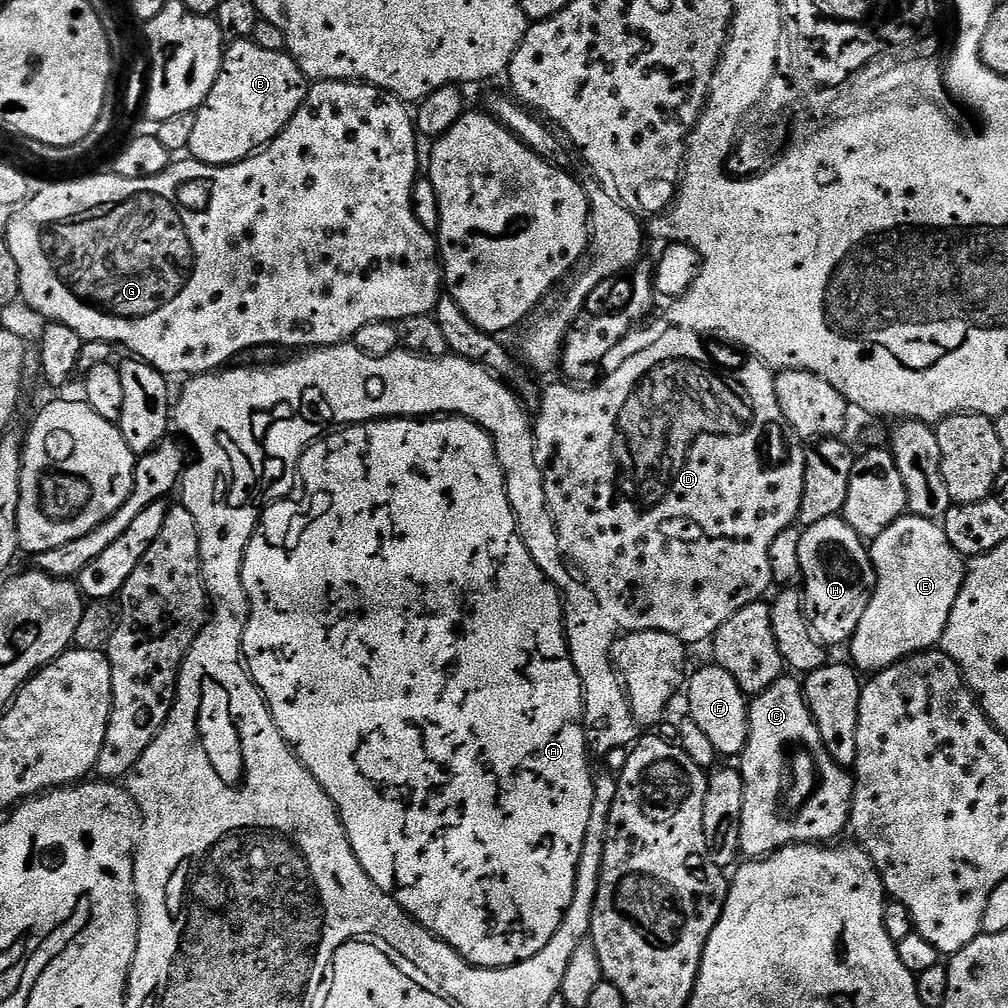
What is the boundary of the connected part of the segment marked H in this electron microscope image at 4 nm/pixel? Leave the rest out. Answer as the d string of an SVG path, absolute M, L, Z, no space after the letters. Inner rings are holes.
M840 516L826 518L826 522L814 522L814 526L801 531L800 537L802 546L798 546L798 562L808 625L821 644L847 645L858 630L858 622L862 622L862 614L866 614L866 606L872 601L876 569L872 566L869 549Z

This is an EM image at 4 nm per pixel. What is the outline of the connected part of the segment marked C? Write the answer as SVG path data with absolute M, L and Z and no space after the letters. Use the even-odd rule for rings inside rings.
M785 674L780 677L780 679L776 680L770 687L766 690L762 690L761 692L755 693L751 697L750 703L748 705L748 741L746 742L746 746L744 747L742 755L738 760L738 767L740 772L743 774L745 781L744 786L744 797L742 798L742 826L740 827L740 851L743 853L745 857L748 858L763 858L765 856L770 856L772 853L777 852L779 848L787 848L789 844L818 844L821 846L827 845L829 842L836 842L840 835L843 832L847 833L850 828L850 821L852 818L852 799L854 798L854 794L856 793L856 782L853 776L853 773L849 771L847 768L840 767L839 764L829 763L828 767L828 776L821 775L819 777L818 783L816 785L815 792L809 798L808 803L804 805L804 807L800 808L799 811L795 813L796 816L793 820L783 820L780 817L780 804L782 808L782 788L780 792L780 788L776 783L780 780L780 763L784 760L784 751L787 750L788 744L800 744L796 746L803 746L808 750L817 750L823 749L824 743L822 742L822 734L818 730L818 726L816 725L816 717L812 715L812 707L808 705L808 700L804 696L804 685L801 683L799 679L795 675ZM760 779L764 784L752 784L752 780Z

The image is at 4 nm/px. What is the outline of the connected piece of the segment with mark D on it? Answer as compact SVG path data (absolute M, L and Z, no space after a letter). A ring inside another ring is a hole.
M675 326L669 327L669 329L669 332L662 333L653 344L648 344L645 348L638 349L633 356L626 357L601 384L596 384L593 388L580 388L584 386L577 386L572 382L563 382L564 384L550 385L545 392L543 389L538 400L540 413L534 416L534 435L536 438L536 461L542 470L542 482L546 486L548 509L552 511L552 517L560 535L560 549L564 559L578 573L579 579L583 580L590 591L596 595L596 601L600 603L602 614L606 614L606 618L610 618L617 629L623 630L625 633L665 632L666 634L674 634L674 638L681 640L685 646L693 646L692 644L700 644L703 640L705 642L711 641L715 637L716 631L727 620L734 618L734 614L738 614L738 610L763 601L768 588L773 587L772 575L770 574L770 546L773 544L774 538L778 538L778 534L782 534L782 530L791 528L797 523L800 514L800 503L802 502L802 486L804 485L804 458L803 455L798 454L798 448L796 452L797 441L794 439L788 425L784 422L782 406L778 406L776 377L773 369L769 368L758 357L745 354L727 343L709 342L699 332L689 332L687 328L677 328Z

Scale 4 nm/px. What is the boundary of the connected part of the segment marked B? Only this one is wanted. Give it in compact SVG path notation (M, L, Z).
M250 38L231 41L224 49L224 61L214 82L214 90L210 90L206 102L195 111L194 134L190 137L187 155L215 168L242 162L269 144L290 123L308 96L309 87L308 77L287 51L262 50L262 46Z

